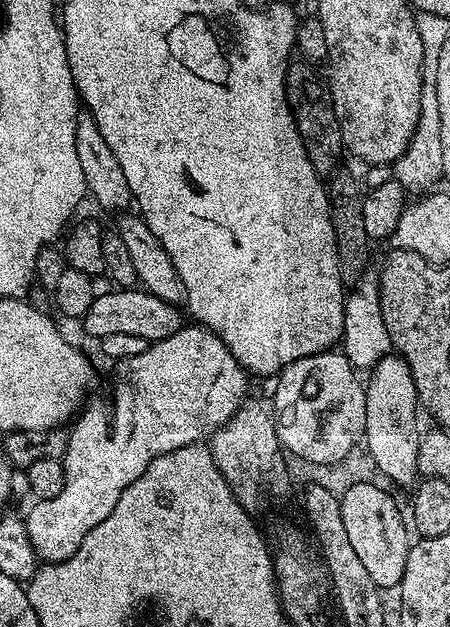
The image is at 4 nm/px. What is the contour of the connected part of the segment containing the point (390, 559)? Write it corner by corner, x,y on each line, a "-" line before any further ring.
382,483
353,485
339,496
339,501
341,518
353,551
359,555
369,578
373,578
379,589
387,590
394,589
401,582
405,574
405,558
409,558
413,540
407,537
409,524
406,519
403,521
398,502
383,487

